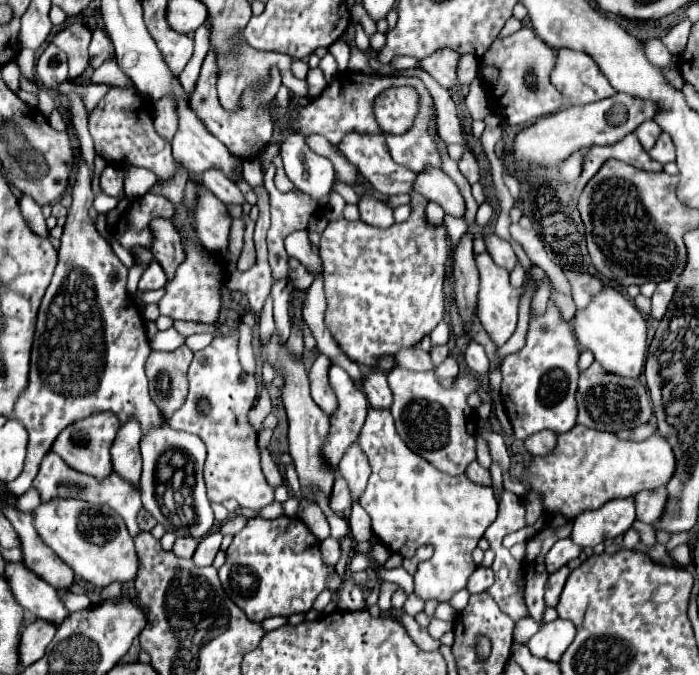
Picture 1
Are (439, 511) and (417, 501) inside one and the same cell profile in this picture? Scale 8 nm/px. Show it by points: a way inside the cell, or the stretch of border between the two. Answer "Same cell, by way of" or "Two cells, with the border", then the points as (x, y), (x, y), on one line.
Same cell, by way of (427, 509)

